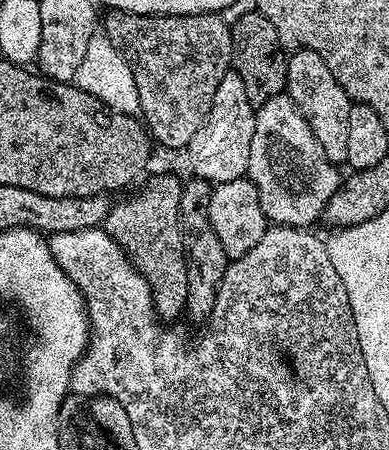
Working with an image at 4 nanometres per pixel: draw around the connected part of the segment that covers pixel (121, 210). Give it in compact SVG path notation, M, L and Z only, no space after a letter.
M150 175L148 184L137 195L109 206L102 229L124 250L150 285L157 316L172 321L176 313L183 314L188 306L188 261L184 258L182 229L178 225L182 179L176 175Z

